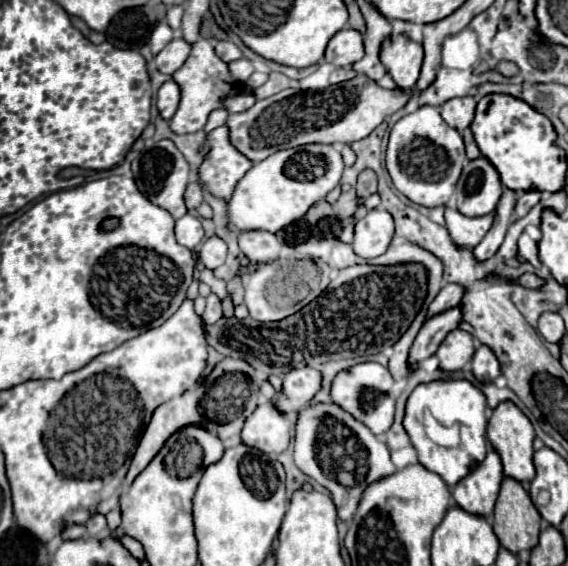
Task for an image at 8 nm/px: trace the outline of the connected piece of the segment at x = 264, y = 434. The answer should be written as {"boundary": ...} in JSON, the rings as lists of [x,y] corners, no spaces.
{"boundary":[[[273,403],[259,405],[253,415],[245,421],[239,441],[255,447],[267,455],[279,455],[289,445],[291,421],[287,415],[279,413]]]}

